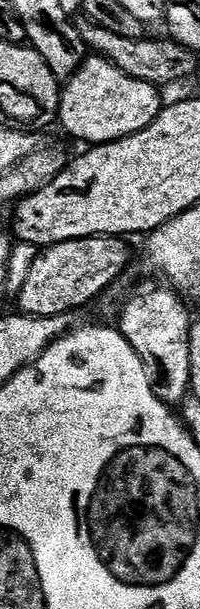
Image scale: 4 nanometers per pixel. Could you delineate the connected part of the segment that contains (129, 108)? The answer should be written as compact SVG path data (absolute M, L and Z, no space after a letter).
M96 54L86 55L79 70L71 79L64 81L61 90L60 127L65 127L77 140L86 140L86 145L110 144L125 140L137 132L143 132L147 125L162 110L163 101L158 85L139 82L131 74L123 74L107 58Z

